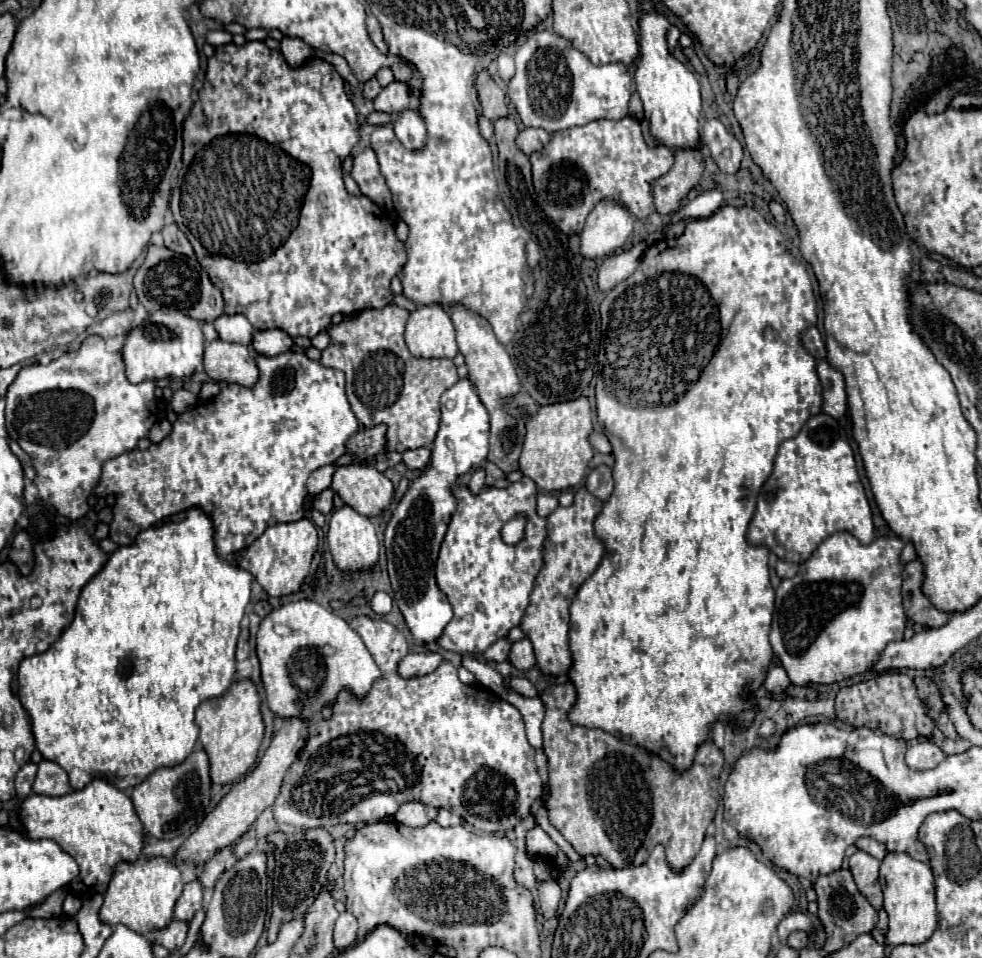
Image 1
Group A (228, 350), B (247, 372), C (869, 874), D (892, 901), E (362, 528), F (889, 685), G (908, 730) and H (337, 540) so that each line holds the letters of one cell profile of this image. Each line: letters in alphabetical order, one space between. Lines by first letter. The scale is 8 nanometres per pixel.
A B
C
D
E H
F G

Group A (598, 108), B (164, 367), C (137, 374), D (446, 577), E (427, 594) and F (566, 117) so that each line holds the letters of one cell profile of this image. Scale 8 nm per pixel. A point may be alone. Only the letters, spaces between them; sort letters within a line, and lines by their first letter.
A F
B C
D
E

